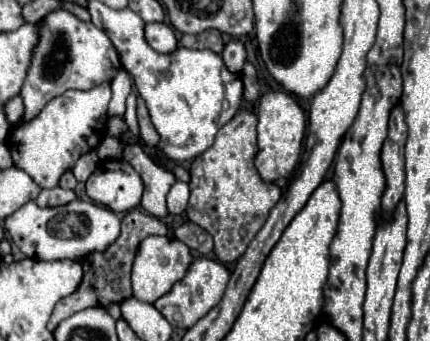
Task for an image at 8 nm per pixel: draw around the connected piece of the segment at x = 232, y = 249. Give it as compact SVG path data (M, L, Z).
M239 110L215 136L211 148L199 154L191 164L191 198L187 216L191 222L207 230L215 240L215 256L223 264L235 262L263 228L269 210L279 202L281 190L259 178L253 166L257 154L257 116L249 110Z

